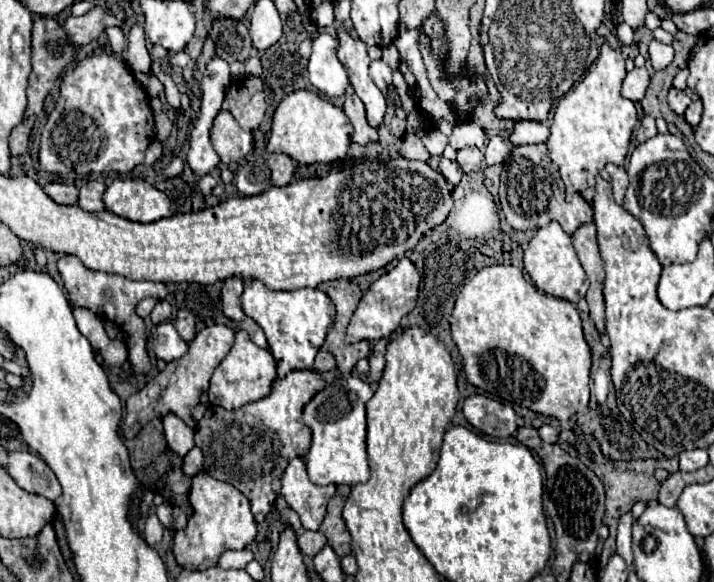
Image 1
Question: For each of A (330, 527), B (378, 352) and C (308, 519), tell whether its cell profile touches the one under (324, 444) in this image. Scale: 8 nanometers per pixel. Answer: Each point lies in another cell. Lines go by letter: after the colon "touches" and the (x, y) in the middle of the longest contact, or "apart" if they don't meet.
A: touches (344, 484)
B: touches (369, 382)
C: touches (311, 480)

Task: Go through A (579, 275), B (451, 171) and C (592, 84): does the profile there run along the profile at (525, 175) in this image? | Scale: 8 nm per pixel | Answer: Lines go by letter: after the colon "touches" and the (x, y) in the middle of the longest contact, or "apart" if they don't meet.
A: touches (556, 222)
B: apart
C: touches (559, 173)

